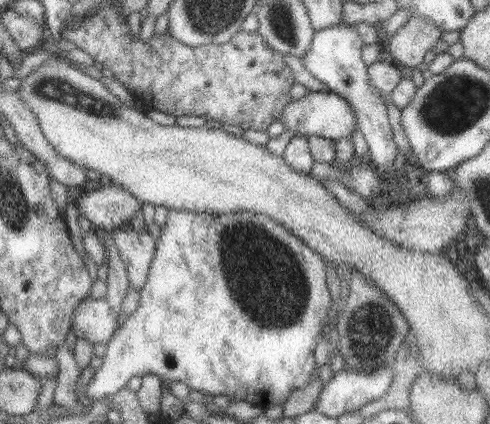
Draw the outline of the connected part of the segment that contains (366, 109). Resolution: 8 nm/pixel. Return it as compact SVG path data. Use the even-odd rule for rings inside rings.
M340 24L314 31L308 50L301 56L301 64L312 78L316 78L326 92L338 95L354 111L355 128L362 134L368 147L365 159L385 181L395 182L392 167L397 146L387 119L386 104L382 94L378 94L367 79L367 66L360 59L362 39L351 26Z

